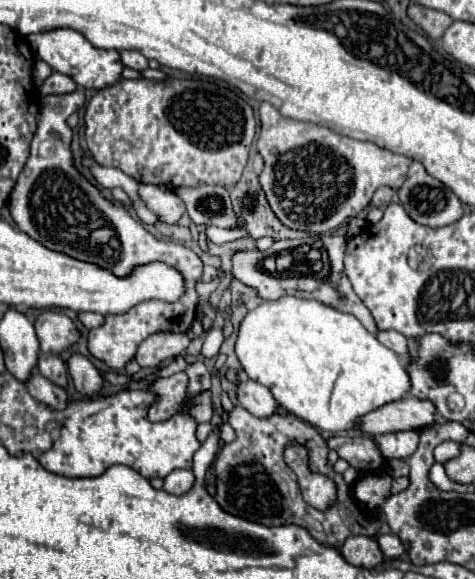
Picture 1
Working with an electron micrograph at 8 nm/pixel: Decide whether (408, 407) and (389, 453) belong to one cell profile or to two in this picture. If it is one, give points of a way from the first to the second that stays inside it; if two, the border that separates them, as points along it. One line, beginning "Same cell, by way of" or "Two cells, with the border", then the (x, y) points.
Two cells, with the border (375, 436), (385, 435), (388, 433), (395, 433), (398, 431), (412, 430), (419, 432)

